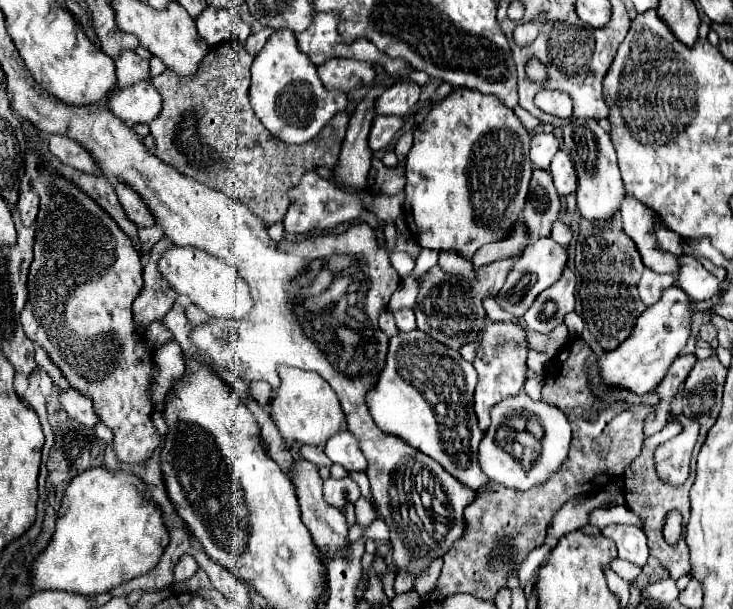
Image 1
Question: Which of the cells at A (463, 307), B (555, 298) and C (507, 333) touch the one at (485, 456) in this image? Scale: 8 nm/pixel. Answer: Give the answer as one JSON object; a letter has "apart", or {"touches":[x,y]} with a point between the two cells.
{"A":"apart","B":"apart","C":{"touches":[496,404]}}

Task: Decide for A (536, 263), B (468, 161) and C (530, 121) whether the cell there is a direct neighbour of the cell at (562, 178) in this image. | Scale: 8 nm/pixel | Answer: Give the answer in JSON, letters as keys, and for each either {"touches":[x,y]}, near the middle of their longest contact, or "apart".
{"A":"apart","B":"apart","C":"apart"}

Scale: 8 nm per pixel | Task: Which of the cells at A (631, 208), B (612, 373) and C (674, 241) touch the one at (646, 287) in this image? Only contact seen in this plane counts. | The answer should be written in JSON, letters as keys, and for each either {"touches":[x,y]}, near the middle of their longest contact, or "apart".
{"A":{"touches":[660,273]},"B":{"touches":[660,296]},"C":"apart"}

